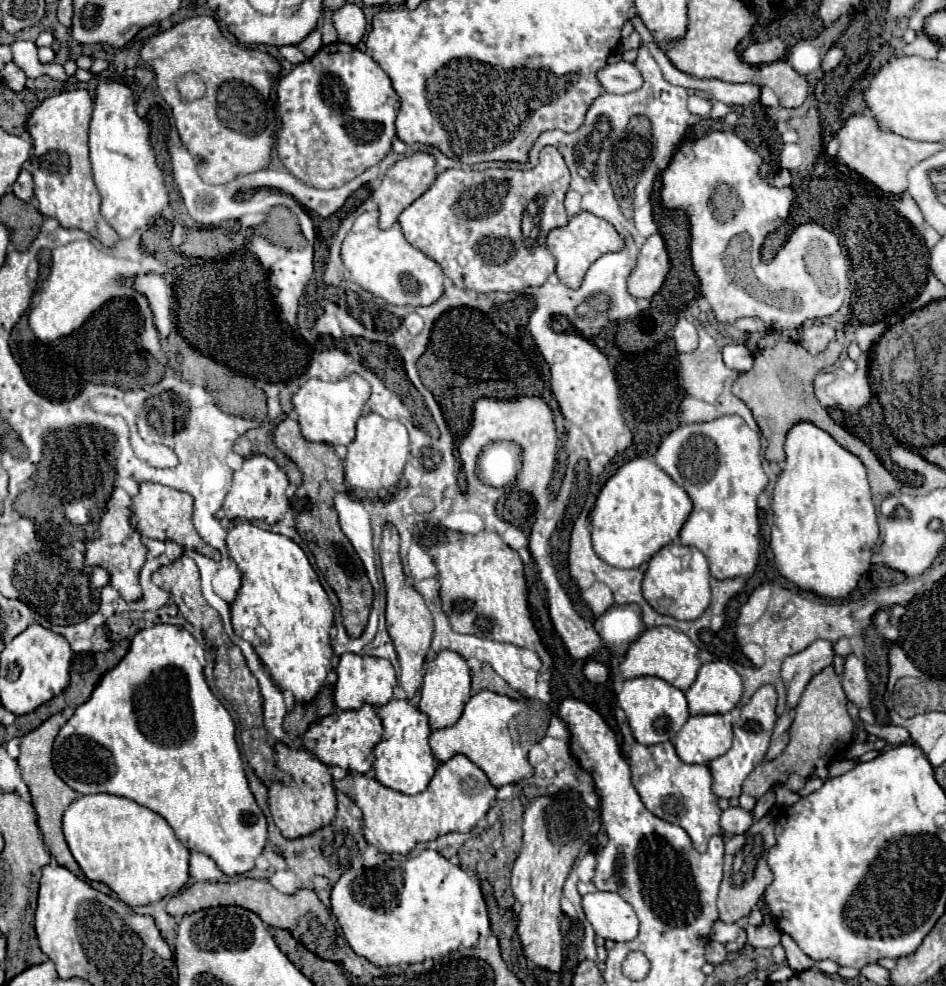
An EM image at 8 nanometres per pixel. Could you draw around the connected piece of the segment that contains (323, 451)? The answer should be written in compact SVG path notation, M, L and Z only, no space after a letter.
M294 416L284 418L274 428L274 444L300 468L302 472L302 486L292 496L292 510L296 520L296 530L300 536L306 532L312 532L316 538L316 546L312 548L312 554L316 558L318 570L324 574L328 586L336 592L340 600L340 612L342 612L342 624L350 638L358 638L368 622L370 606L372 606L372 584L366 576L364 564L360 562L358 554L352 550L352 544L344 536L338 524L338 514L334 510L334 494L346 492L344 486L344 464L336 456L334 448L324 442L308 442L300 434L298 420Z

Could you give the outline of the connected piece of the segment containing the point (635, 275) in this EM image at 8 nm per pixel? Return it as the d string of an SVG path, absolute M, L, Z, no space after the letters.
M656 232L650 238L646 238L640 250L636 268L632 270L628 278L630 296L652 298L660 290L668 270L670 270L670 262L668 262L668 254L664 248L664 240Z

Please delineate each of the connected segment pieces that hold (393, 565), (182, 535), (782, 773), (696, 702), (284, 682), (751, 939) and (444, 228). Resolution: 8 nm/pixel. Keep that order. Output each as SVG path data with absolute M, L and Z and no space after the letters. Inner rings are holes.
M386 526L384 536L382 536L382 544L380 544L380 556L382 556L382 574L384 574L384 582L386 582L386 628L388 634L392 638L392 644L396 648L398 660L400 660L400 678L398 684L402 686L402 690L406 692L406 698L414 698L416 690L420 690L422 680L424 680L424 658L426 652L430 648L430 640L432 640L432 614L428 610L428 606L424 604L424 598L412 588L406 586L404 582L404 570L402 570L402 562L400 562L400 538L398 532L392 526Z
M140 484L140 494L134 496L134 516L132 516L132 526L146 538L152 540L172 540L184 548L196 550L212 560L220 560L220 552L214 550L210 544L206 544L194 524L192 524L192 496L186 492L172 490L162 484Z
M826 666L820 674L816 674L810 684L806 686L798 706L796 706L796 714L794 714L794 722L790 726L790 742L784 748L784 752L774 758L774 760L766 760L762 762L742 784L742 792L750 794L754 798L760 798L762 794L766 794L774 784L784 784L788 780L788 774L796 772L804 778L808 778L814 770L814 764L818 758L836 758L838 754L842 754L850 742L852 736L856 732L858 722L850 718L850 714L846 712L846 694L842 690L842 682L840 676L834 672L832 666Z
M730 662L702 664L698 678L686 690L690 714L726 714L740 702L742 692L742 678Z
M240 522L230 528L226 536L226 546L230 556L242 570L242 588L238 592L238 598L230 606L234 632L252 644L260 662L266 666L268 674L280 690L290 690L296 704L310 704L324 686L328 672L332 670L330 628L334 624L334 606L330 604L326 590L320 586L318 576L312 570L302 548L282 534L256 528L250 522ZM262 632L266 632L268 638L262 638Z
M762 924L762 926L746 926L746 944L750 948L774 948L780 942L778 928L774 924Z
M544 146L542 158L530 170L508 170L508 168L488 168L482 172L462 168L446 170L418 200L414 200L400 214L398 222L402 226L404 238L442 266L446 277L444 294L446 286L452 284L456 288L474 290L476 294L502 292L512 294L515 299L519 295L528 294L528 288L542 286L554 272L556 260L548 252L546 236L550 230L568 224L568 216L564 210L564 194L568 186L570 186L570 170L562 154L554 146Z

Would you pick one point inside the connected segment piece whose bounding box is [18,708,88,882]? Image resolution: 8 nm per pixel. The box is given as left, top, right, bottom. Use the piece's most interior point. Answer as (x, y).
(50, 796)

